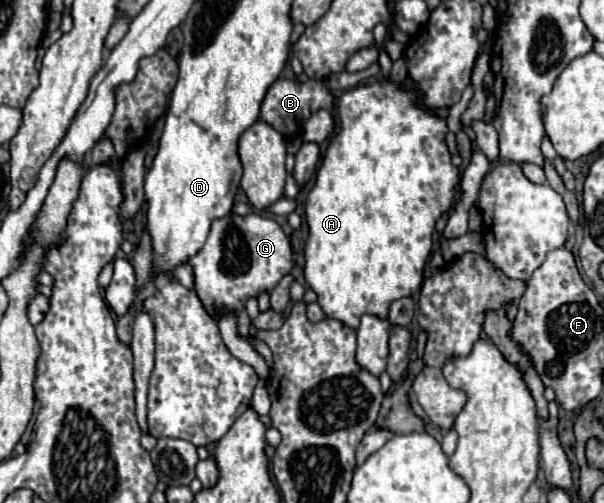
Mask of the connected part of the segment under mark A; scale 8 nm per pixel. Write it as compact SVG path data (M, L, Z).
M382 80L376 84L368 84L368 86L358 86L354 90L348 90L342 94L342 98L338 100L338 116L340 116L340 132L332 138L324 162L318 170L314 188L308 192L306 198L306 222L310 228L310 234L306 238L304 244L304 278L308 282L308 286L316 292L318 296L318 304L322 308L322 312L326 314L326 318L334 318L338 322L342 322L348 328L358 328L360 324L360 316L362 314L372 314L378 318L386 318L388 316L388 308L394 300L404 298L404 296L412 296L420 284L422 284L422 272L424 272L424 264L430 256L432 250L432 232L434 232L434 224L436 220L448 212L454 204L454 186L458 184L458 168L452 166L450 162L450 152L446 148L446 120L430 114L428 110L424 110L422 106L416 104L418 94L416 92L408 92L402 90L400 86L394 86L390 80Z

